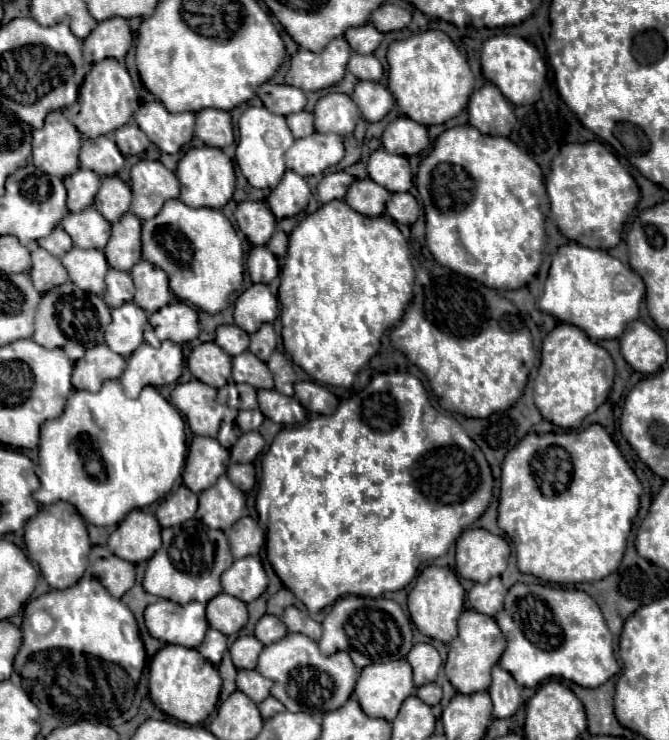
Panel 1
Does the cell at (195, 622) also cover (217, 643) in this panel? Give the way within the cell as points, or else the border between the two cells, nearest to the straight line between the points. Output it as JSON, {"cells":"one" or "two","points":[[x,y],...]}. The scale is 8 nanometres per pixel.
{"cells":"two","points":[[197,648],[202,643],[202,640],[205,638],[206,632],[210,628]]}

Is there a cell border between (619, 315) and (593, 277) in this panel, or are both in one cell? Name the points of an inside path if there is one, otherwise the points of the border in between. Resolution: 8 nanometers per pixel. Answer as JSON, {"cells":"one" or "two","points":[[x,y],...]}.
{"cells":"one","points":[[618,313],[598,287]]}

